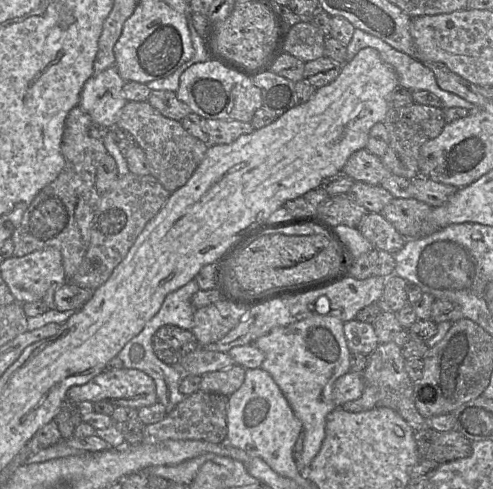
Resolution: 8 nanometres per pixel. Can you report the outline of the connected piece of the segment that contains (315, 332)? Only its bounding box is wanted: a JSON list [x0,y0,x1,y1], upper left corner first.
[249,315,351,473]

